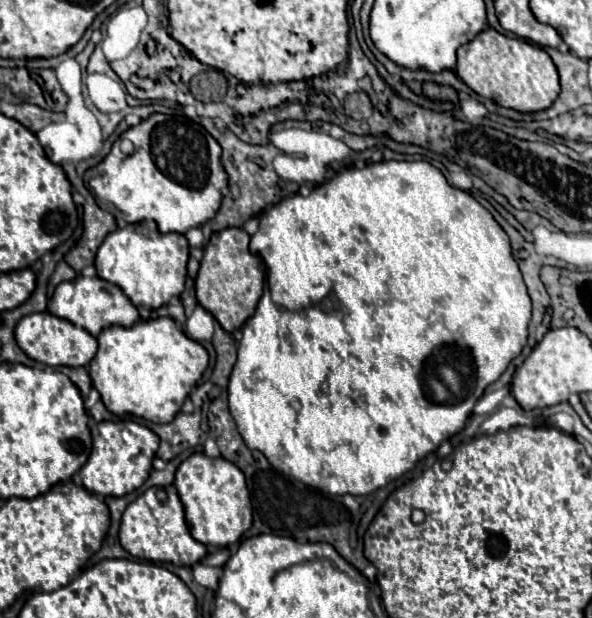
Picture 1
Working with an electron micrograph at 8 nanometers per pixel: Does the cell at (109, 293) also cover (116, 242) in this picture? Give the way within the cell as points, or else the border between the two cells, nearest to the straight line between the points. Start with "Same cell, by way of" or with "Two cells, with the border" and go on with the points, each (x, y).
Two cells, with the border (94, 273), (103, 278), (103, 280), (120, 286), (123, 292), (131, 299), (131, 302), (138, 307)

